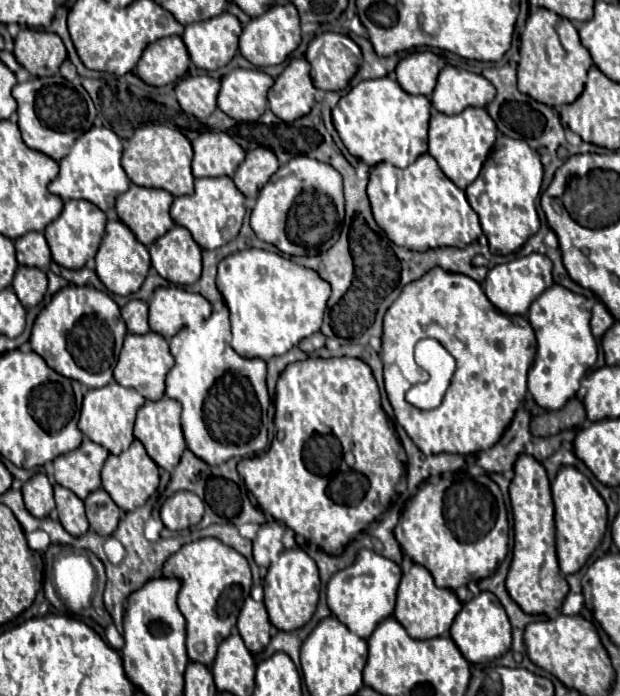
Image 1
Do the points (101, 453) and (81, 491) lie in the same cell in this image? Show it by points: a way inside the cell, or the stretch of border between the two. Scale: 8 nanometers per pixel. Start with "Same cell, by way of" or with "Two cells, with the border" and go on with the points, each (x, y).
Same cell, by way of (95, 476)

